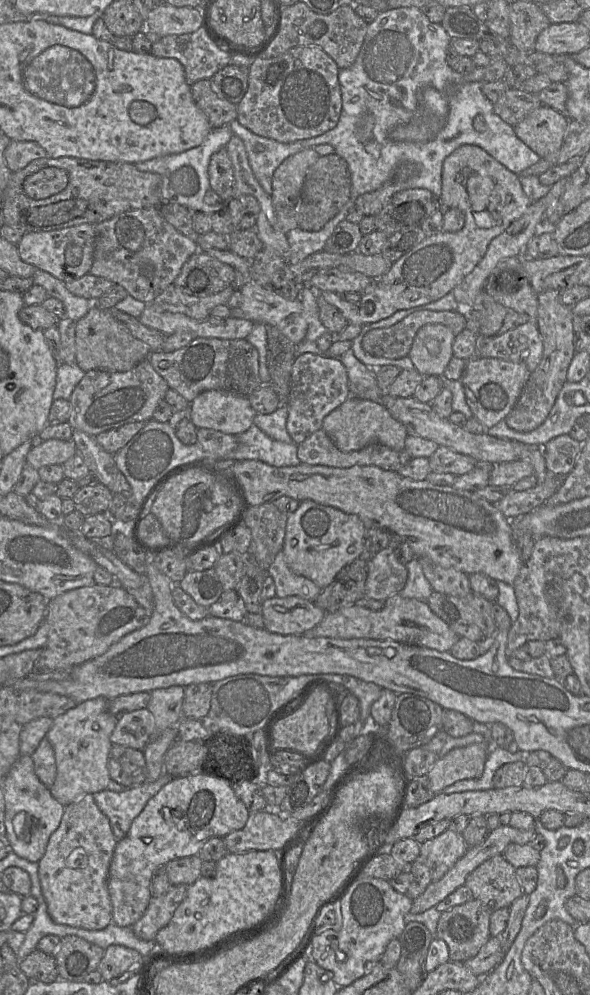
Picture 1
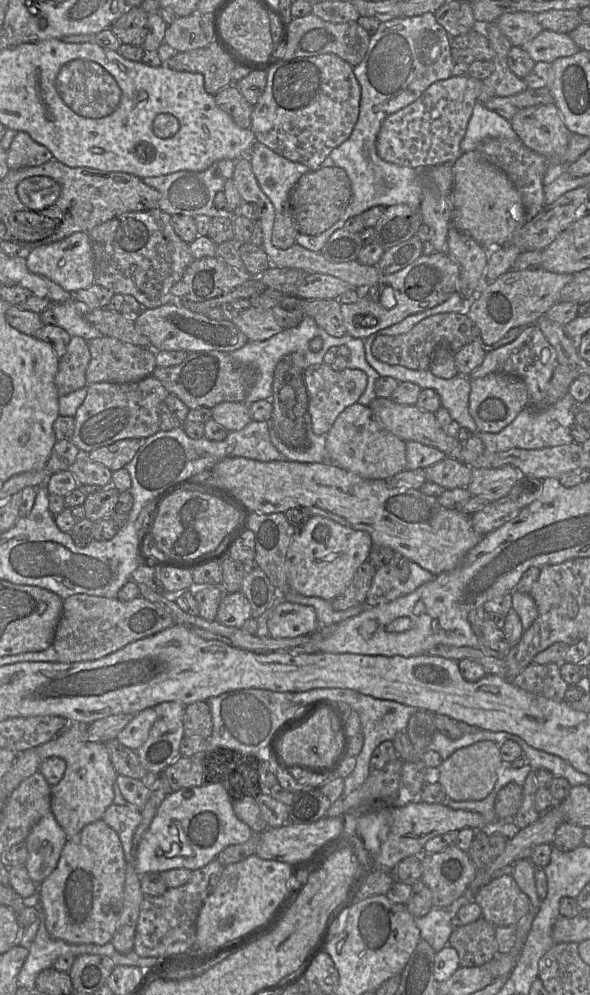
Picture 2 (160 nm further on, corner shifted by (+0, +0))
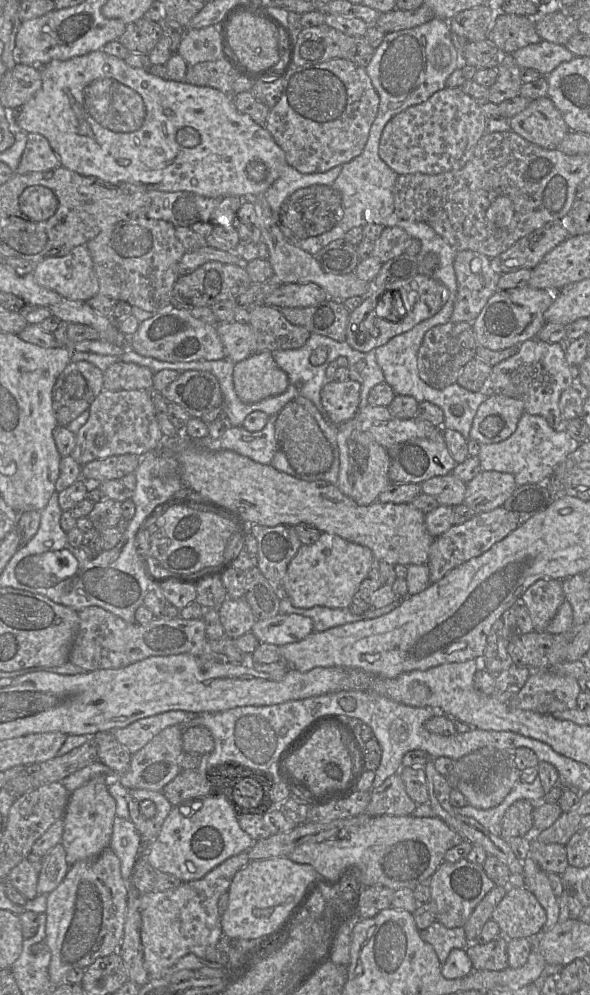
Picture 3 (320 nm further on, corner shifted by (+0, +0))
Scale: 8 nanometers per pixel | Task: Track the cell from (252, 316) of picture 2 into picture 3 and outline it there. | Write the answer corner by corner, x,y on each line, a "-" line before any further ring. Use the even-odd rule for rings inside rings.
218,323
216,330
225,349
224,359
236,364
256,353
256,338
250,324

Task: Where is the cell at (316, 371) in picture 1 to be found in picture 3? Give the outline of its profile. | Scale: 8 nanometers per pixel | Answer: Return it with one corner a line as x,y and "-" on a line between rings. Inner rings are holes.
329,380
321,391
321,403
328,420
338,426
354,418
359,411
360,394
361,385
357,381

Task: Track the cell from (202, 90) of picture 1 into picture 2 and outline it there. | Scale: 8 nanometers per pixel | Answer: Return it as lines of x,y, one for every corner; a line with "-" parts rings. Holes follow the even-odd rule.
234,84
220,90
214,98
217,106
229,114
239,127
250,129
253,105
244,98

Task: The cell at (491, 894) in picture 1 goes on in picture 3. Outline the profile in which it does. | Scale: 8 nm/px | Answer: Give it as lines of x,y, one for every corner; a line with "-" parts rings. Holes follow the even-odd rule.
508,886
491,919
508,940
534,939
545,929
546,913
537,898
525,887

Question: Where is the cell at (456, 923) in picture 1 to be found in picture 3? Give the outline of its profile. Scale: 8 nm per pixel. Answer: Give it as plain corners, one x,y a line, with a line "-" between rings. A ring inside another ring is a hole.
500,935
487,944
469,944
466,953
474,970
501,971
508,966
507,940

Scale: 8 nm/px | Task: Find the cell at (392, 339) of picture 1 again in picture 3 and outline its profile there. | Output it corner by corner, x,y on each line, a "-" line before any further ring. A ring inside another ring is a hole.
452,322
429,329
423,338
417,354
419,376
427,385
444,389
457,382
464,366
476,356
476,338
472,323

